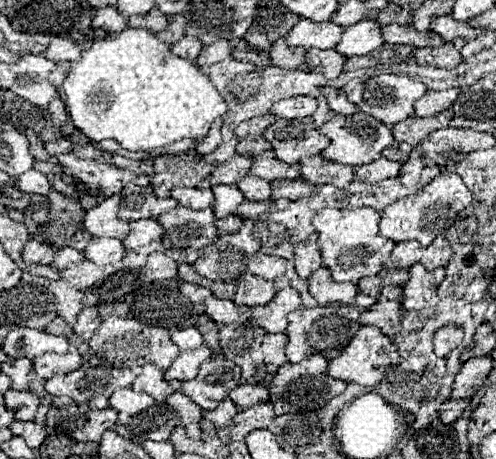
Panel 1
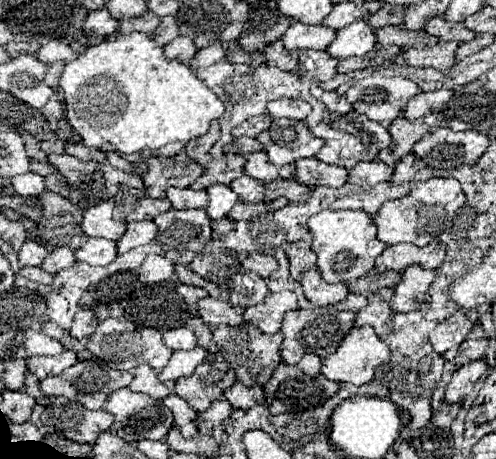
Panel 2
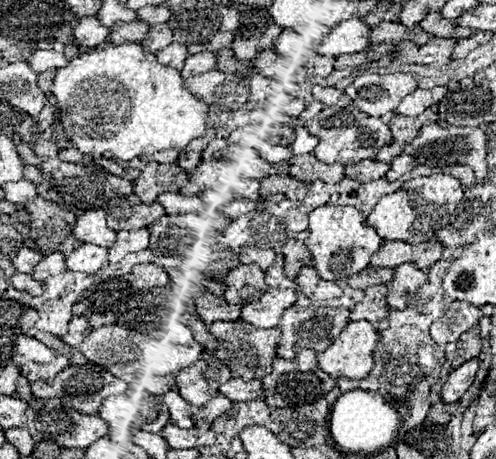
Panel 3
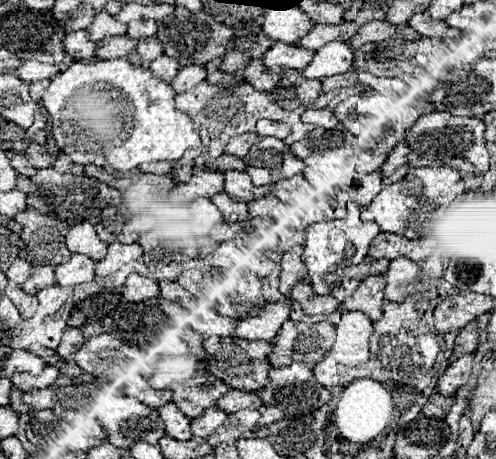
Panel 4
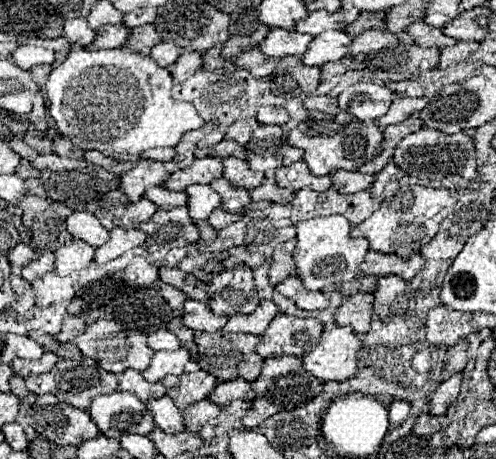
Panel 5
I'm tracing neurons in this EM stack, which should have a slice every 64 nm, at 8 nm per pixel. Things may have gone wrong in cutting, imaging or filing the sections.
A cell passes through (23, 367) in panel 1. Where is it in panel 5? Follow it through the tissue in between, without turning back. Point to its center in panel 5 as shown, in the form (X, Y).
(0, 378)

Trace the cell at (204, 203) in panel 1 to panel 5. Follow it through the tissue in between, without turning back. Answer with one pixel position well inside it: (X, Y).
(166, 200)

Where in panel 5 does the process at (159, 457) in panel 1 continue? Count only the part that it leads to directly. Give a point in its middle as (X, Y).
(139, 446)

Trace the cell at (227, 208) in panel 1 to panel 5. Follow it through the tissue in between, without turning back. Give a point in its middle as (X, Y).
(203, 200)

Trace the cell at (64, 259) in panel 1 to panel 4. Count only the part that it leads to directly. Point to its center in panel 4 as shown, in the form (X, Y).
(45, 275)

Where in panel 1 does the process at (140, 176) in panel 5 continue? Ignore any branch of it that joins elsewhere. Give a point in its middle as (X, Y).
(171, 171)

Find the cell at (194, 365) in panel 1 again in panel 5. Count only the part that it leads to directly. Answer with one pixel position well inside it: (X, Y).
(164, 363)

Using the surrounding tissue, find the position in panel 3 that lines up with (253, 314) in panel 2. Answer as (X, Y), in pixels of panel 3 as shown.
(255, 309)

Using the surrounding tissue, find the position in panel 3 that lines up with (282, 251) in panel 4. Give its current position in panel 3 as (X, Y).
(281, 239)

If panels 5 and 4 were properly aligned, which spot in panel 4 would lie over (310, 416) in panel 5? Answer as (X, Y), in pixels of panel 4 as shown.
(313, 423)

